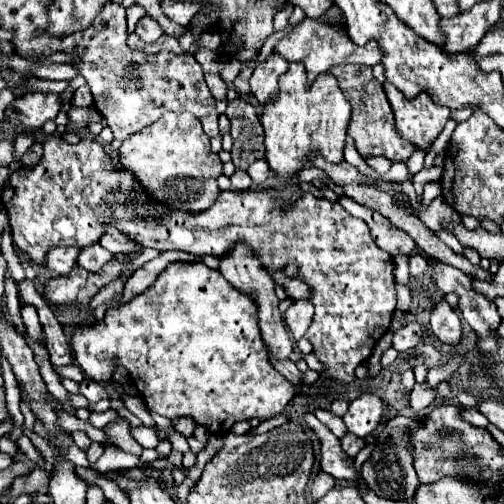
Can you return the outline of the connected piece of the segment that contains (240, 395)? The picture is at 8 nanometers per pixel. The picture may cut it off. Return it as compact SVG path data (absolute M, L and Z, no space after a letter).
M200 260L168 264L146 292L108 312L100 324L76 330L72 336L72 350L76 364L92 380L110 380L110 358L116 356L118 364L130 372L130 378L150 412L170 420L188 416L214 434L230 432L238 420L274 418L300 392L300 386L276 372L266 356L258 328L256 300L240 294L220 270L208 268Z

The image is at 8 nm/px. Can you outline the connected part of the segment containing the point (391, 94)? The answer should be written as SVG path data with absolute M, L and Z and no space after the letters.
M386 90L386 96L396 116L398 134L416 144L420 150L426 150L428 144L436 140L450 118L450 110L432 102L428 94L406 98L400 90Z

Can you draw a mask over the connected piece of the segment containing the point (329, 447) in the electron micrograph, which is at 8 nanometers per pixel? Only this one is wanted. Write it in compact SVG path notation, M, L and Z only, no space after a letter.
M306 412L304 414L304 424L316 432L318 440L320 440L320 468L334 476L334 478L346 478L346 480L358 480L358 488L360 490L368 490L362 482L362 478L356 474L354 470L354 460L342 452L340 448L340 440L312 414L312 412Z

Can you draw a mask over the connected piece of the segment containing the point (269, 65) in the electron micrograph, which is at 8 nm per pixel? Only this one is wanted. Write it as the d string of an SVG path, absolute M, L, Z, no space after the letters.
M270 54L264 62L258 62L250 78L250 88L260 104L266 104L276 94L278 76L284 74L286 70L288 70L288 62L284 62L280 54Z

